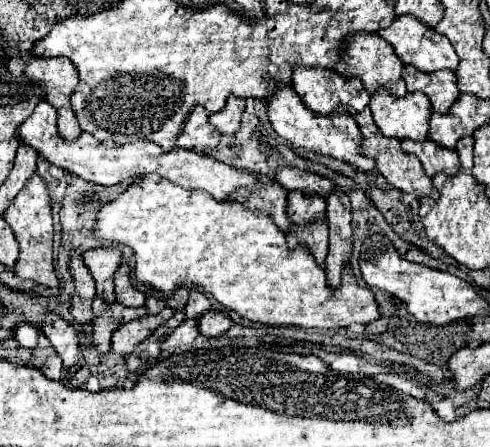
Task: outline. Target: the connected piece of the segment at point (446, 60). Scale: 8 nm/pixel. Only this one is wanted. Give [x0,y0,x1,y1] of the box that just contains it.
[377,16,457,72]

